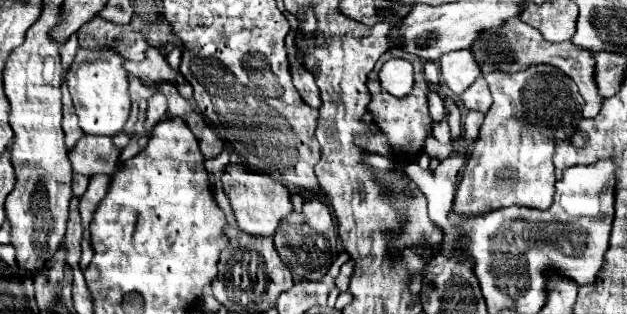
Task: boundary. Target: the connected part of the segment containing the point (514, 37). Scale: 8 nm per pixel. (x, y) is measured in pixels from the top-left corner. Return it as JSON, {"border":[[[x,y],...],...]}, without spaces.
{"border":[[[510,17],[506,19],[496,31],[482,31],[478,35],[478,39],[474,41],[474,45],[470,47],[470,53],[474,55],[476,63],[480,65],[480,71],[492,73],[492,71],[502,71],[502,73],[516,73],[522,69],[528,69],[530,65],[552,65],[556,69],[560,69],[562,73],[566,73],[568,77],[574,79],[578,85],[579,93],[586,101],[584,105],[584,117],[594,117],[600,111],[602,105],[602,97],[596,93],[596,85],[592,81],[592,69],[594,69],[594,61],[590,57],[588,51],[572,45],[572,41],[562,41],[562,43],[548,43],[544,41],[544,37],[530,25],[522,23],[518,17]]]}

